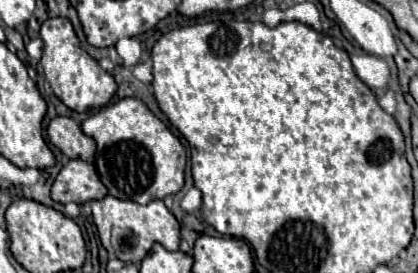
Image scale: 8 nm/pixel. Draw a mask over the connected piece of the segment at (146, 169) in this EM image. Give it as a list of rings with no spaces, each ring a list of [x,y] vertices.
[[[135,97],[109,103],[89,115],[81,129],[97,143],[95,169],[109,195],[147,205],[153,199],[175,195],[183,187],[187,153],[177,135],[173,135],[147,107]]]

